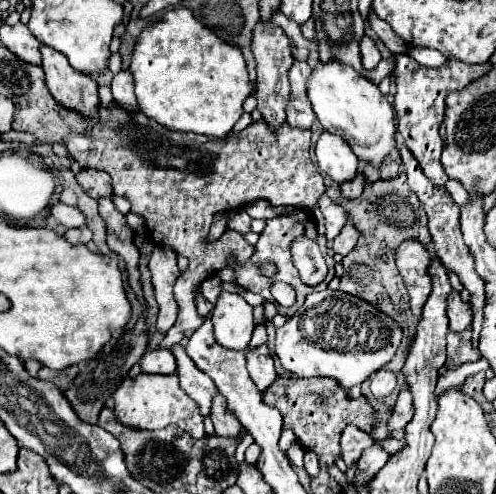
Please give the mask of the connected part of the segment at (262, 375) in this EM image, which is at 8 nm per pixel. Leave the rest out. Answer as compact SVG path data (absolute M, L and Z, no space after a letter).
M267 344L247 352L247 370L259 388L259 392L265 392L277 378L277 372L273 368L273 358L267 348Z

